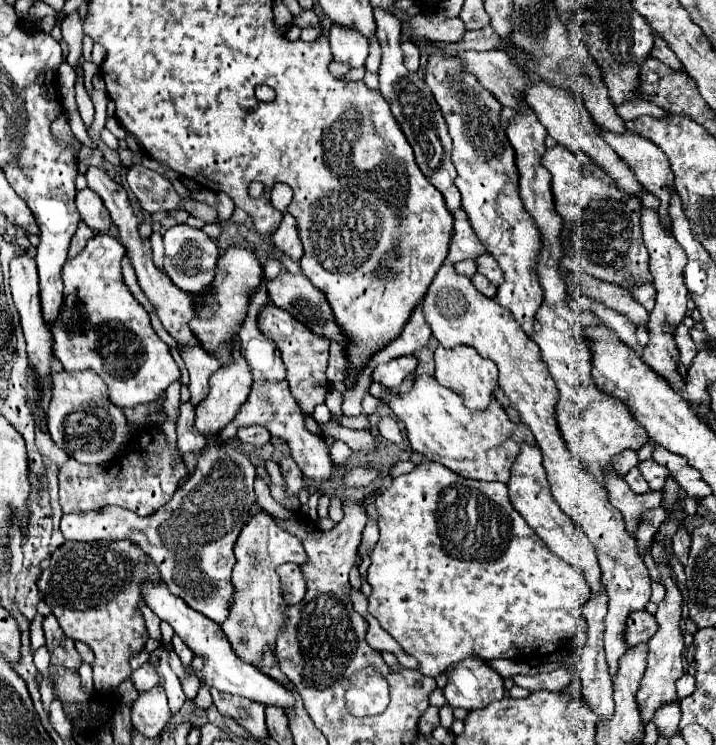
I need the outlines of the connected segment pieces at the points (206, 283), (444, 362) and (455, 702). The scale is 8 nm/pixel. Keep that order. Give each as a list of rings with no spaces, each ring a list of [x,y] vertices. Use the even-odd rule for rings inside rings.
[[[183,223],[183,225],[171,227],[163,235],[163,243],[165,243],[165,263],[163,263],[165,273],[179,289],[199,295],[207,287],[211,287],[211,279],[215,277],[219,251],[217,251],[215,241],[209,235],[205,235],[201,229],[195,229],[195,227],[189,227]]]
[[[443,345],[437,347],[437,351],[435,351],[435,379],[443,387],[455,391],[457,395],[463,395],[465,407],[475,409],[475,411],[487,409],[491,399],[495,397],[497,387],[499,387],[495,363],[489,359],[483,359],[473,347],[467,347],[467,345],[459,345],[453,349],[445,349]]]
[[[463,659],[447,669],[445,699],[451,707],[475,711],[505,697],[503,677],[483,659]]]

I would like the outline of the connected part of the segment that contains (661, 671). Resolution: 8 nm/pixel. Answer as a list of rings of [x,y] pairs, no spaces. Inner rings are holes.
[[[659,565],[659,571],[661,571],[661,577],[663,577],[663,583],[665,583],[665,599],[659,603],[659,609],[655,613],[655,619],[657,619],[657,633],[649,639],[649,657],[647,657],[647,669],[645,669],[645,675],[639,683],[639,691],[635,693],[635,699],[639,703],[639,713],[643,715],[643,725],[647,725],[655,711],[667,703],[673,703],[677,701],[677,689],[675,689],[675,681],[685,673],[685,667],[683,667],[683,659],[681,659],[681,653],[683,653],[683,633],[679,629],[679,621],[681,621],[681,593],[675,585],[675,581],[671,579],[671,573],[673,569],[669,565]]]

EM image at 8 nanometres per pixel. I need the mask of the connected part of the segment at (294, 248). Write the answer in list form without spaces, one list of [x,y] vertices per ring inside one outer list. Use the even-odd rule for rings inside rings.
[[[285,213],[279,229],[271,235],[271,243],[273,243],[275,249],[279,249],[285,255],[289,255],[291,261],[299,261],[301,259],[303,249],[301,249],[299,237],[297,237],[297,225],[295,225],[295,219],[289,213]]]

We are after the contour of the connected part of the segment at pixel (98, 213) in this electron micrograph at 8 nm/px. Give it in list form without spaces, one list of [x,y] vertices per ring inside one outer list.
[[[83,189],[77,193],[77,209],[81,219],[93,229],[93,231],[109,231],[111,217],[99,195],[91,189]]]

